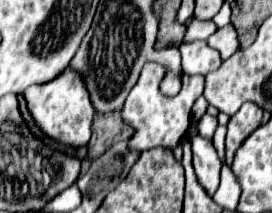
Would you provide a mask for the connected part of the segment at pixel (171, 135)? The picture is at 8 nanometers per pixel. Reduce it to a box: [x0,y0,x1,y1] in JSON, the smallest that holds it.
[123,63,203,151]

